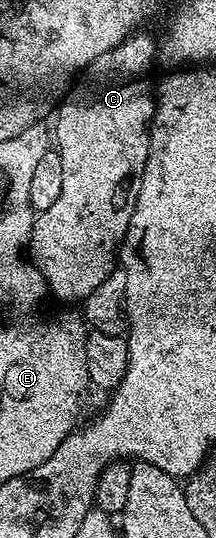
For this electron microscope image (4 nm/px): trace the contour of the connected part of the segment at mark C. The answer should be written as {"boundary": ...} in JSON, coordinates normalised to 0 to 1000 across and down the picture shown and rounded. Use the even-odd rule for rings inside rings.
{"boundary":[[[620,59],[569,80],[514,87],[514,95],[458,102],[458,110],[440,110],[315,167],[259,204],[255,281],[292,296],[292,357],[218,392],[167,398],[130,468],[148,489],[199,511],[213,539],[282,559],[389,561],[421,541],[523,507],[560,450],[597,428],[606,400],[644,370],[718,193],[718,158],[704,149],[690,152],[690,119],[704,113],[713,119],[736,99],[731,78],[653,59]]]}

